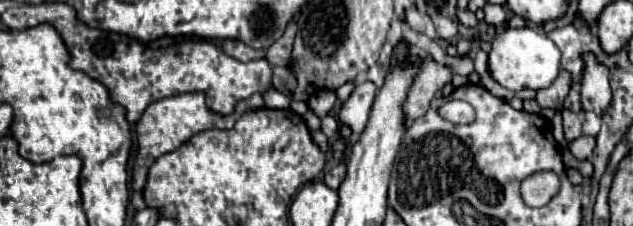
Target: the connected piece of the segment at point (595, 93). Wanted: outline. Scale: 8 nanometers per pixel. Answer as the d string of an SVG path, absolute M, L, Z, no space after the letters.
M583 53L585 71L581 79L581 105L583 111L593 111L595 115L603 115L603 111L611 105L611 85L609 85L609 69L593 53Z

